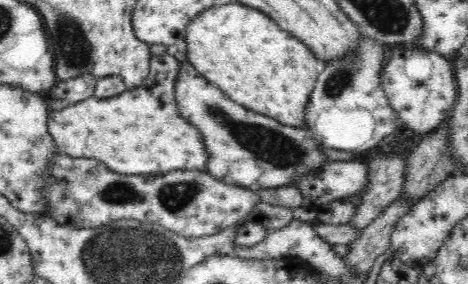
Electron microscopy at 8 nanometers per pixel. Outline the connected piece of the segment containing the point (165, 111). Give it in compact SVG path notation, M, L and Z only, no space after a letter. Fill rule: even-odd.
M153 55L148 76L136 90L114 98L88 98L49 113L48 128L62 155L96 158L118 174L158 174L170 170L206 170L208 154L200 140L188 152L188 122L176 114L175 84L181 69L179 56Z

